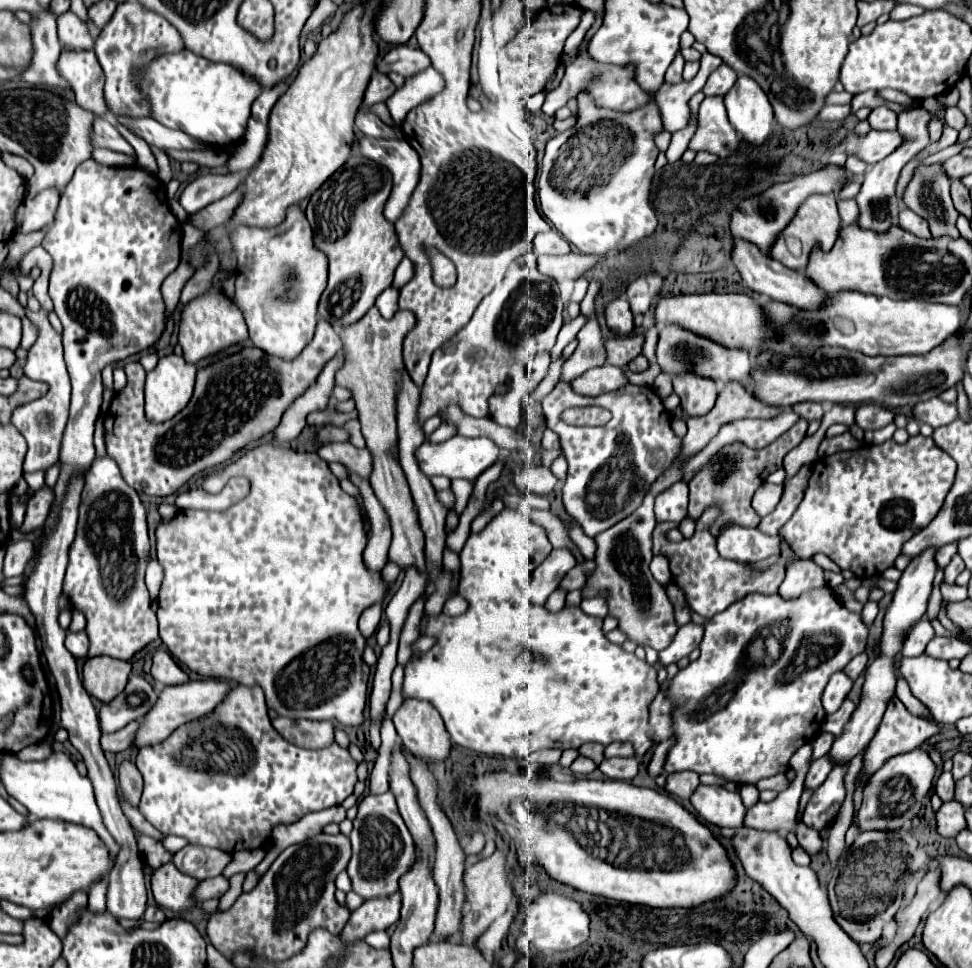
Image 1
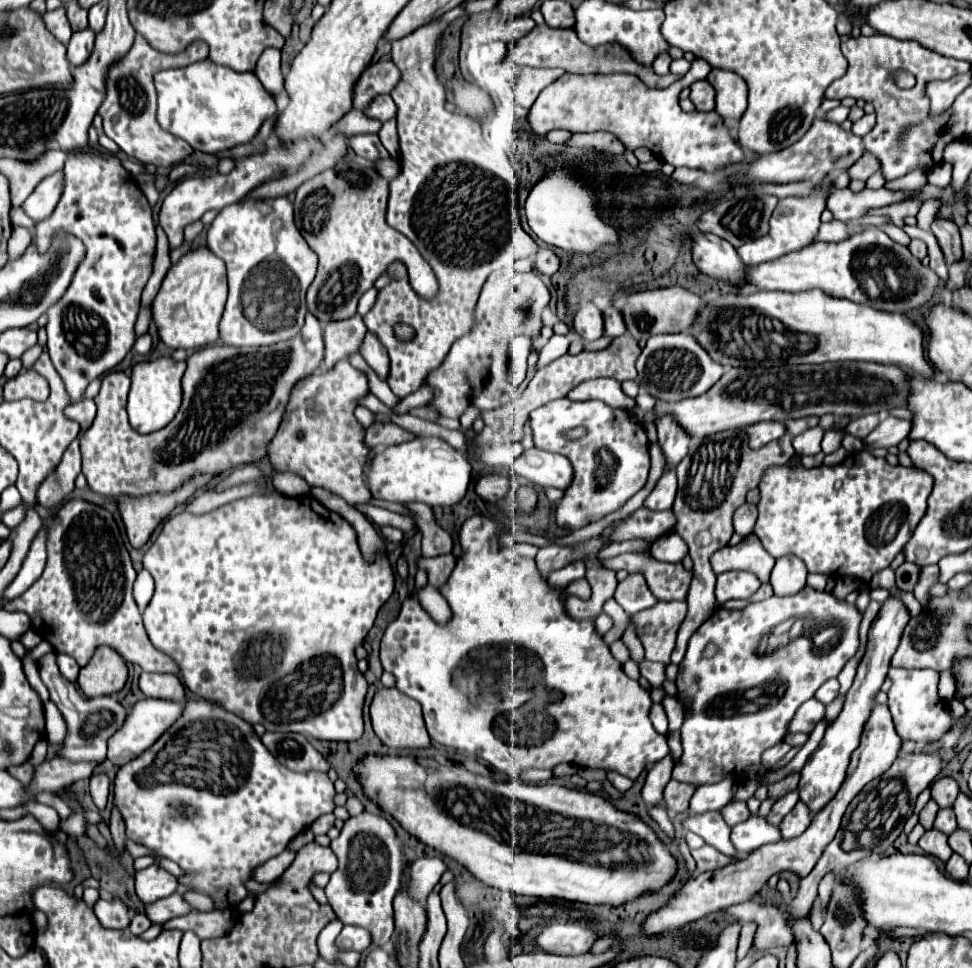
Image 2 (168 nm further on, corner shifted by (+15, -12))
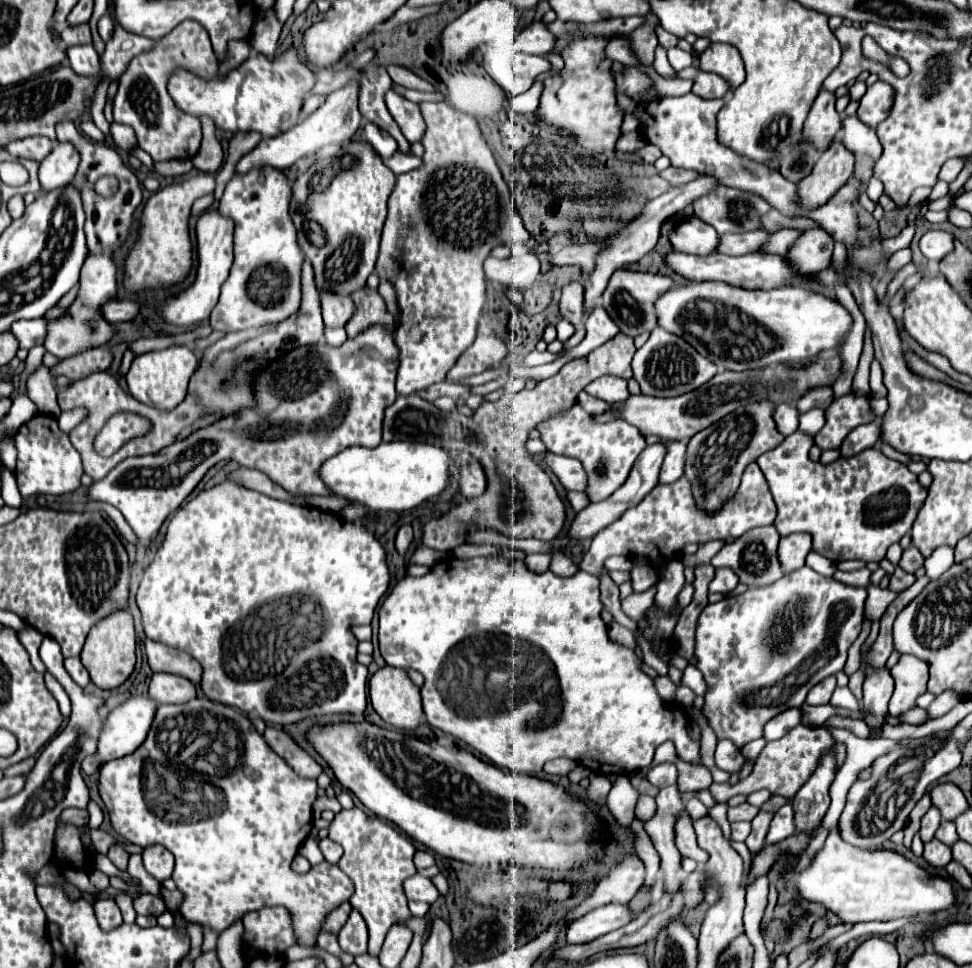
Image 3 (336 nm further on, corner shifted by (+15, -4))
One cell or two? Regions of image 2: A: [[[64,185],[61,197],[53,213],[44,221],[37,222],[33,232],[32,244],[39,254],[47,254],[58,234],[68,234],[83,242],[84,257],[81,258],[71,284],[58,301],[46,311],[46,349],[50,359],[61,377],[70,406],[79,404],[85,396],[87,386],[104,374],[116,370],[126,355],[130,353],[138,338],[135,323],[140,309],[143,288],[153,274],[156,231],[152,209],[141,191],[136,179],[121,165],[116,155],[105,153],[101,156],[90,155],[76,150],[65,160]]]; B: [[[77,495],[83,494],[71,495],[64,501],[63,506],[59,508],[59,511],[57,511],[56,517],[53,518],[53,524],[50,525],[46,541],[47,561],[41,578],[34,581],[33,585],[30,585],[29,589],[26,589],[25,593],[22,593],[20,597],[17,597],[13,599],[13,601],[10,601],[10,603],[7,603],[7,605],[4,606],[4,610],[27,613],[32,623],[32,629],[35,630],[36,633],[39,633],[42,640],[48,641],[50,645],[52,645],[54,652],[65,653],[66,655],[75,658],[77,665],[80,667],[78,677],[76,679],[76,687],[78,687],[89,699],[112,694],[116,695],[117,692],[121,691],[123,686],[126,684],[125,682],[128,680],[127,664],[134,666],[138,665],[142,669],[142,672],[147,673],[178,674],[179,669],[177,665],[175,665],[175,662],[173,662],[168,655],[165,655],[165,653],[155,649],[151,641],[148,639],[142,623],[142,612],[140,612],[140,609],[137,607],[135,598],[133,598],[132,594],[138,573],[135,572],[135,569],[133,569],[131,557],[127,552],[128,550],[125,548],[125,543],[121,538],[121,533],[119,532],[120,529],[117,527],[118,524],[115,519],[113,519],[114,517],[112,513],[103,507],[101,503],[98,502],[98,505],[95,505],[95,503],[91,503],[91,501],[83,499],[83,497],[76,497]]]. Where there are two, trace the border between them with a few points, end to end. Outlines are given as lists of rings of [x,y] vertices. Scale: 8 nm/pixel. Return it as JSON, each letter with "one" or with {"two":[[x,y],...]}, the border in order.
{"A":"one","B":{"two":[[126,664],[109,646],[101,645],[80,668]]}}

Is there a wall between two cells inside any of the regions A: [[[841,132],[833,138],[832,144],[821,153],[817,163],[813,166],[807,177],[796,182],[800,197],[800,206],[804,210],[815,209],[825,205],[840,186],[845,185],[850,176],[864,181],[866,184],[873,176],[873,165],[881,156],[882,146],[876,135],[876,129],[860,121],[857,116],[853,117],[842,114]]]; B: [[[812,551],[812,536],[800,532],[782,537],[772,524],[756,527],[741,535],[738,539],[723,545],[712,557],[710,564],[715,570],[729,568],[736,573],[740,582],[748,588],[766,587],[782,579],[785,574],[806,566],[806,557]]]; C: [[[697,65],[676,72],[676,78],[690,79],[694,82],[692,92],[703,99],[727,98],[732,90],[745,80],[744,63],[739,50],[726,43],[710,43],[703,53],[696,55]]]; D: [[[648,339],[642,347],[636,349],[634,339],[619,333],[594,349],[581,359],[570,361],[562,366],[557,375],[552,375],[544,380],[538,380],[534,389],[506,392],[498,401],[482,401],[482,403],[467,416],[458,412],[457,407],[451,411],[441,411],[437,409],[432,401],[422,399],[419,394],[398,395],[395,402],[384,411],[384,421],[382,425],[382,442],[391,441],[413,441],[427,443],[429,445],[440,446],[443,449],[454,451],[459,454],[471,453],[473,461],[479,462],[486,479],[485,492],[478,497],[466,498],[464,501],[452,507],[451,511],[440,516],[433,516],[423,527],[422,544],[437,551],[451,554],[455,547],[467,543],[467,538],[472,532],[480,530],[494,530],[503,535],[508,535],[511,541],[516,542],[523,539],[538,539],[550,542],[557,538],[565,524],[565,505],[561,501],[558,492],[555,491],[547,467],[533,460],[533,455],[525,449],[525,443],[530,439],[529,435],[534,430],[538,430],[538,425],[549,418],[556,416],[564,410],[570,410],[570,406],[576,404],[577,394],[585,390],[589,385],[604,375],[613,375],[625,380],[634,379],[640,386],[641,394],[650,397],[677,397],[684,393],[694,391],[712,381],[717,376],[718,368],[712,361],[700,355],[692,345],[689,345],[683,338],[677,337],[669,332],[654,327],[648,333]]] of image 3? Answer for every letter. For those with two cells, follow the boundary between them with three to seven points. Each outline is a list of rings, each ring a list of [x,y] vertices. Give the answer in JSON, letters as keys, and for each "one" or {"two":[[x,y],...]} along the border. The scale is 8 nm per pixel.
{"A":{"two":[[839,135],[844,146],[850,150],[854,157],[853,175]]},"B":{"two":[[781,536],[778,540],[777,555],[781,567],[786,573]]},"C":{"two":[[696,66],[702,70],[719,74],[728,83],[731,90]]},"D":{"two":[[636,349],[631,359],[632,375]]}}

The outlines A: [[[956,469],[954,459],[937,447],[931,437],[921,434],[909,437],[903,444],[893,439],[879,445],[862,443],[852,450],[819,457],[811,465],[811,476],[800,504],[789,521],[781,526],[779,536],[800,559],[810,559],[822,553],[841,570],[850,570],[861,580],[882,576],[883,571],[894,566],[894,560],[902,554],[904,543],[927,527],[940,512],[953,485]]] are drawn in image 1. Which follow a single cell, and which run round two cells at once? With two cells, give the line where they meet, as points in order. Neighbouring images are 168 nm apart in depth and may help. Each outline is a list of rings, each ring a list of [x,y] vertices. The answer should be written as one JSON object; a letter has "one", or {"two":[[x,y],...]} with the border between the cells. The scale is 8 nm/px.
{"A":"one"}

